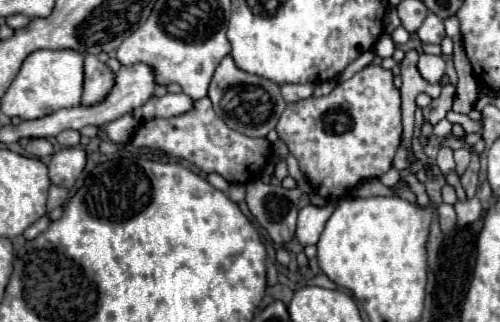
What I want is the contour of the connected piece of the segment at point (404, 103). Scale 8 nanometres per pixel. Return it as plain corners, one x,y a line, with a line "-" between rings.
409,51
405,53
405,59
399,63
401,67
401,79
403,79
403,85
401,85
401,121
403,121
403,133
401,133
401,145
407,149
409,157
409,165
415,163
415,153
413,153
413,147
411,147
411,141
413,141
413,131
415,131
415,97
419,93
427,93
432,99
436,99
441,94
441,85
427,85
423,81
423,77
419,75
417,71
417,57
419,53
417,51

